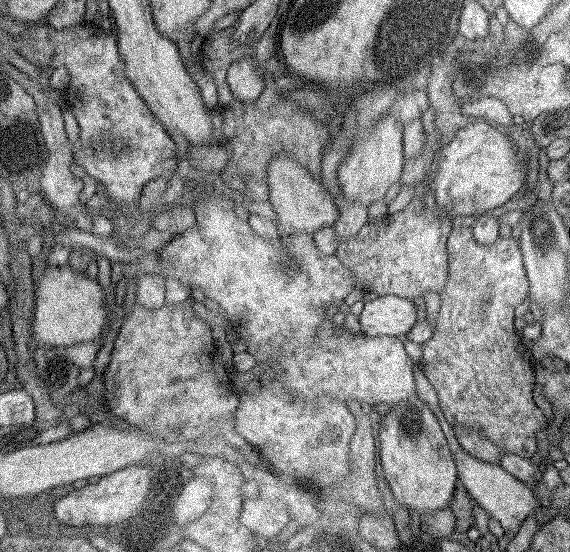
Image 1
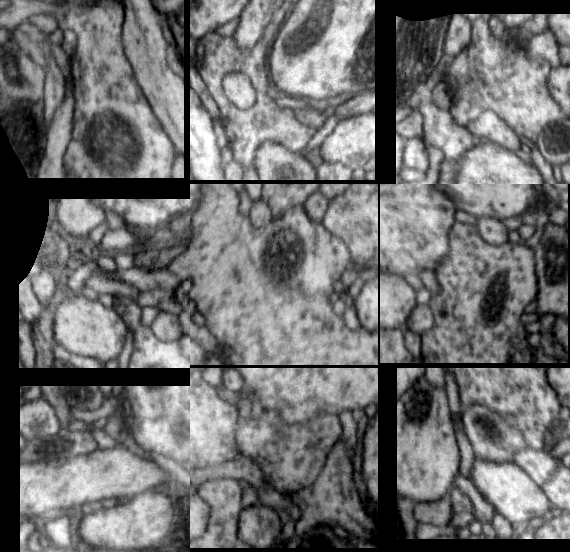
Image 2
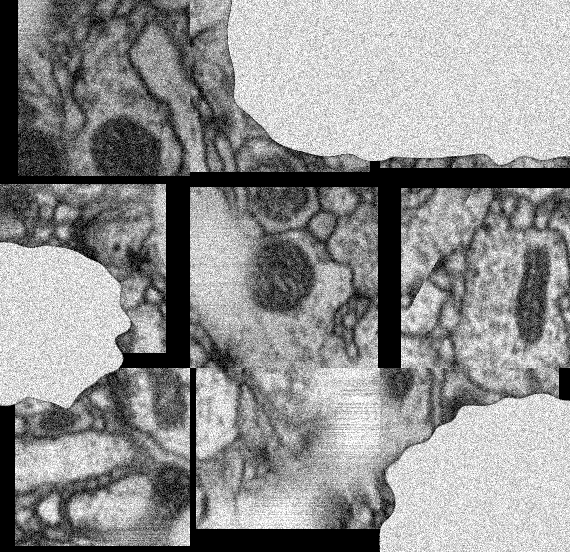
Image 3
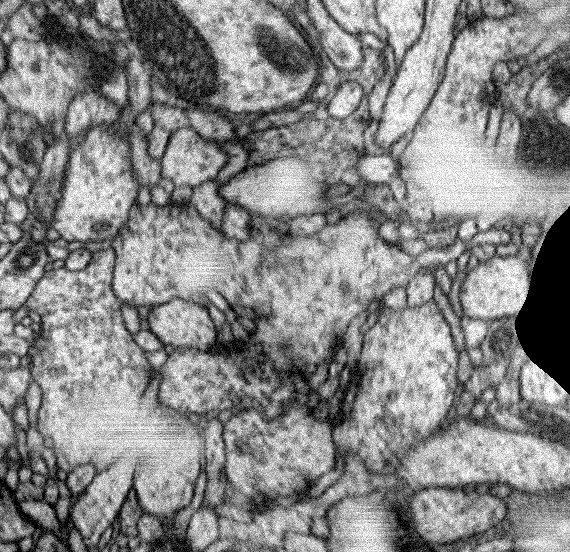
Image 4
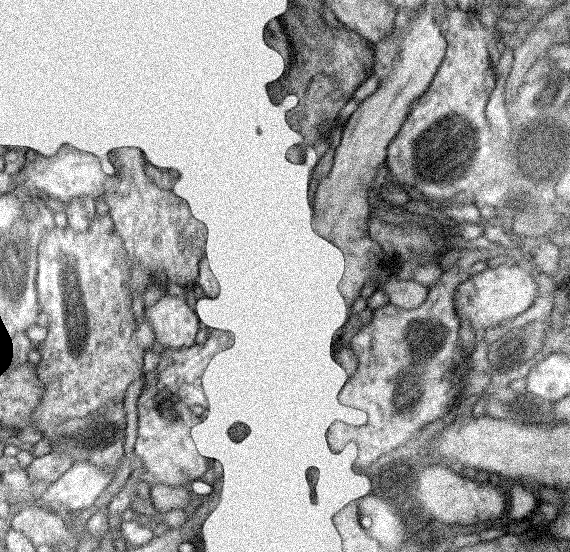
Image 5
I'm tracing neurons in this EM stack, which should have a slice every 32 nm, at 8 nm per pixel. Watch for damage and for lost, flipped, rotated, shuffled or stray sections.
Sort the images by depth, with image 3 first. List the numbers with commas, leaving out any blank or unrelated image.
3, 5, 2, 1, 4

